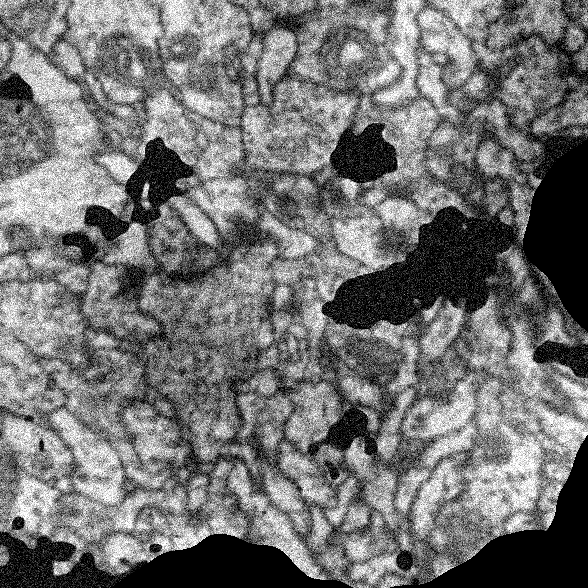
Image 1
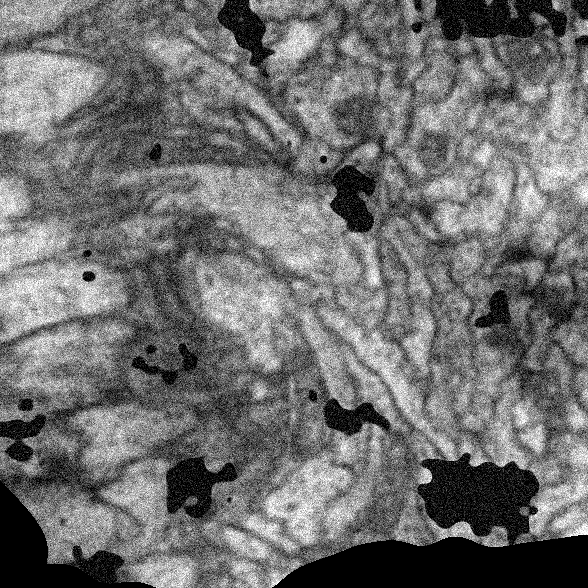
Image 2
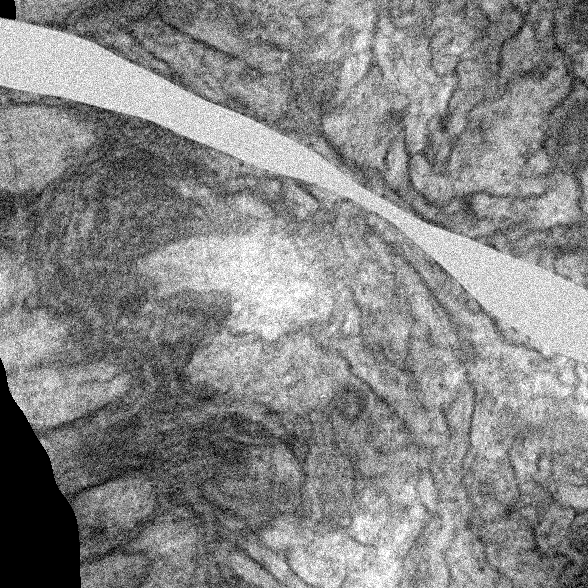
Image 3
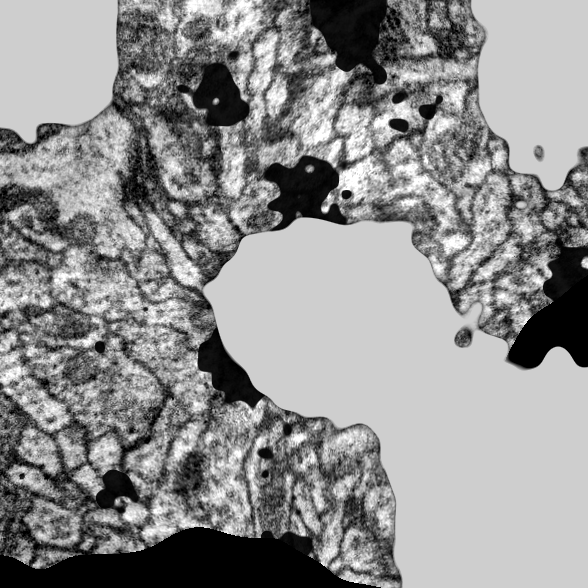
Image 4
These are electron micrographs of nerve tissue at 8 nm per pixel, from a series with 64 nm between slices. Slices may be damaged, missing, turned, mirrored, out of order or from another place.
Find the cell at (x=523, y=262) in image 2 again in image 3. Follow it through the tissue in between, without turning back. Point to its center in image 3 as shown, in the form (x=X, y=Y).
(x=570, y=274)

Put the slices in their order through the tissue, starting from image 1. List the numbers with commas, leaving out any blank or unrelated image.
1, 4, 3, 2

